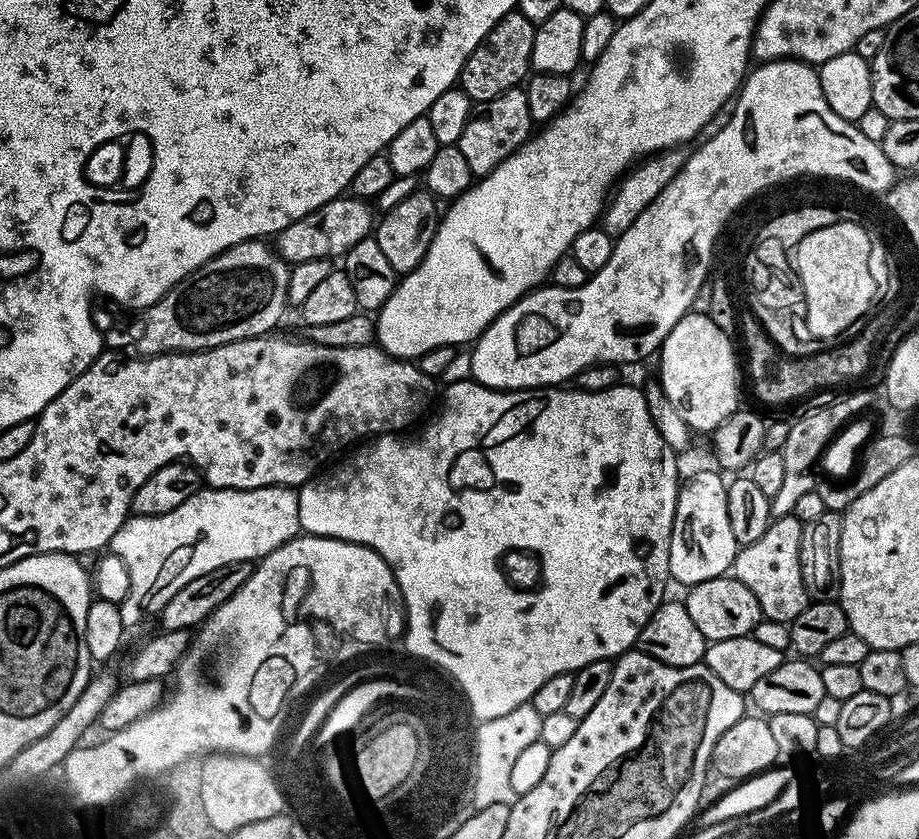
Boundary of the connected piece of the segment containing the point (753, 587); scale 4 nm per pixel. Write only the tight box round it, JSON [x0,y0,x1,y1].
[731,515,810,625]

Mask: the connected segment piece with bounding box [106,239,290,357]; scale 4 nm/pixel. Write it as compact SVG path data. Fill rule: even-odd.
M263 239L244 240L233 248L226 249L210 262L206 262L191 276L180 280L158 302L149 308L137 311L136 316L125 328L112 328L106 332L113 349L124 350L127 344L136 344L135 355L161 356L167 352L201 352L217 348L230 342L249 340L255 336L266 336L284 316L289 307L288 287L290 286L290 265L283 260L271 243Z

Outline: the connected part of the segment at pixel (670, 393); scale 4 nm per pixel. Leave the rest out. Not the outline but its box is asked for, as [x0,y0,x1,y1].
[658,310,742,434]

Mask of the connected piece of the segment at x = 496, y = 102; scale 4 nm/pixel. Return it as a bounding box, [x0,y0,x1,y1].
[458,86,534,177]

